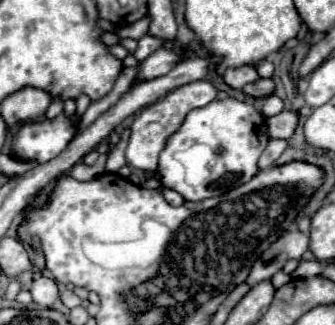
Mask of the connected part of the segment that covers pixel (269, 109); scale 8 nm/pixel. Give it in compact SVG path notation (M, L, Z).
M269 96L267 100L265 100L265 104L263 104L263 110L261 110L261 114L265 116L265 118L269 118L269 116L273 116L273 114L279 114L281 110L283 110L283 100L279 98L279 96Z

